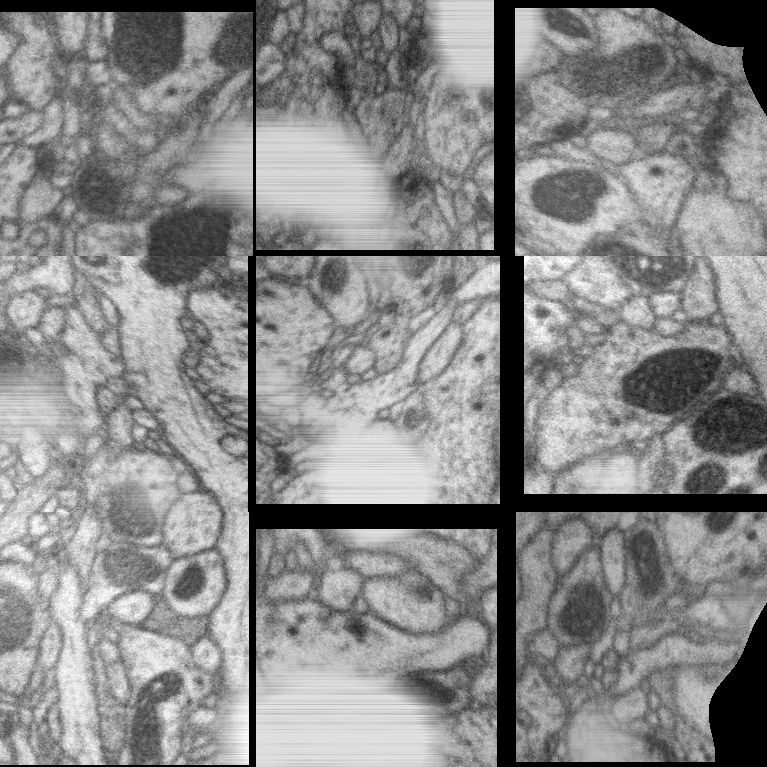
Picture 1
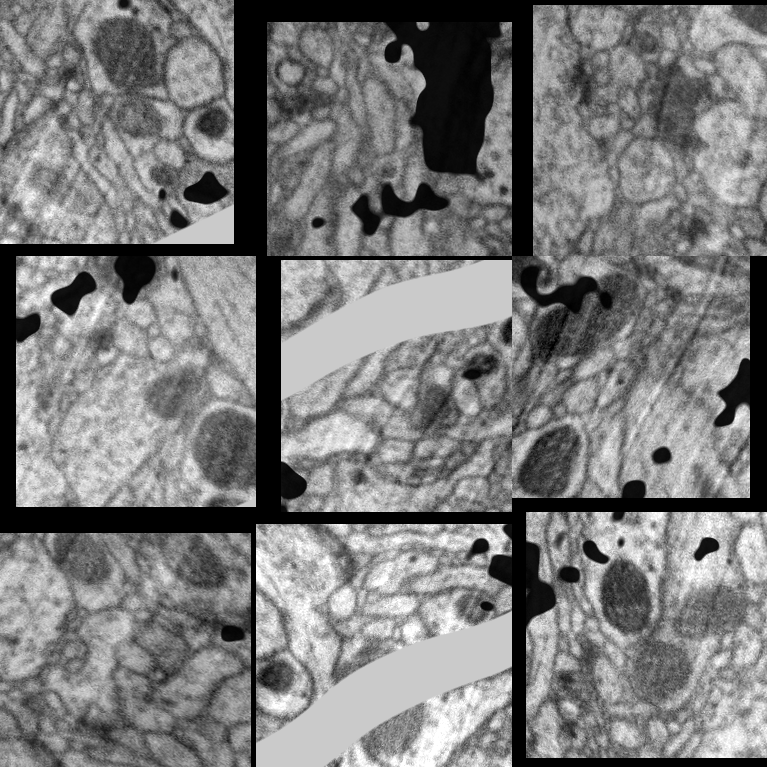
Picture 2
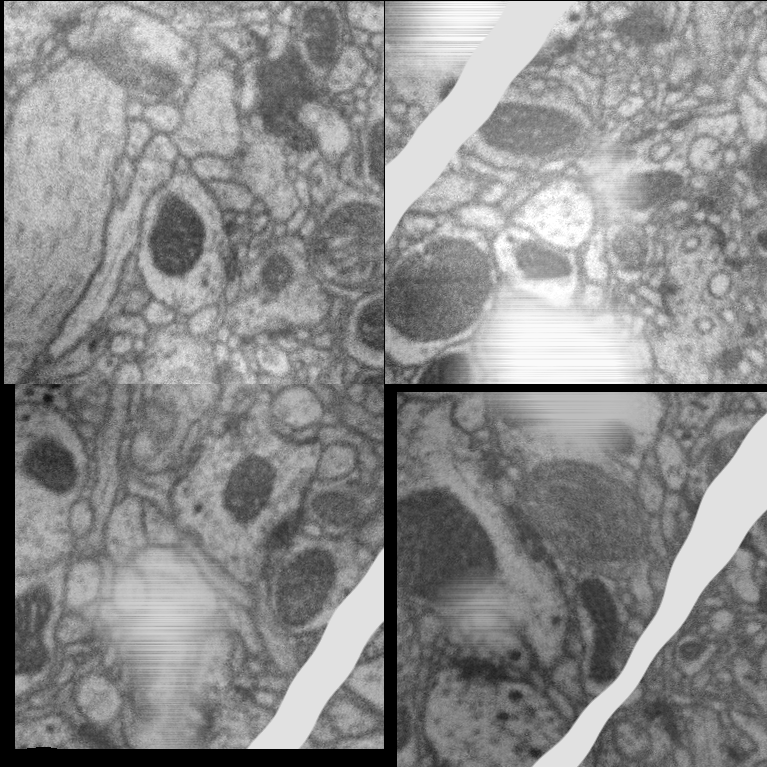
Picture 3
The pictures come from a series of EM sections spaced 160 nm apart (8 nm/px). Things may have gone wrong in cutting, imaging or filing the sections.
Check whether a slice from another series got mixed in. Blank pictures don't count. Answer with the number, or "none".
none

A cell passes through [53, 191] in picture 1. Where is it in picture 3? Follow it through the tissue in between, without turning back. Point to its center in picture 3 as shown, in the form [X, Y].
[691, 655]

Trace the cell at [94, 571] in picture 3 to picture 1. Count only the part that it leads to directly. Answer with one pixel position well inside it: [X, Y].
[612, 549]

